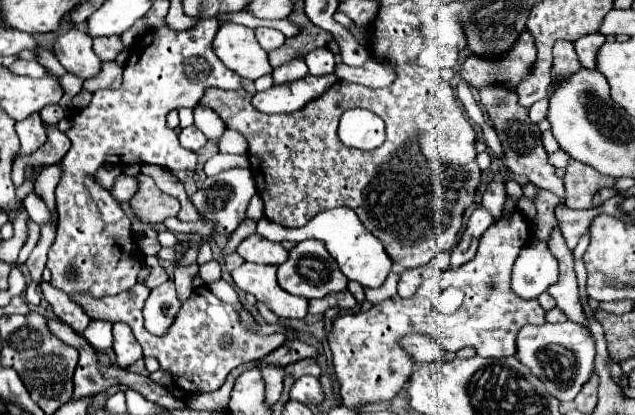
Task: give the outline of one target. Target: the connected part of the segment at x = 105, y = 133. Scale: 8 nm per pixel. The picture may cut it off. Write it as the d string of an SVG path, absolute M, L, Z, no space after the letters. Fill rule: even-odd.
M202 18L194 28L186 32L172 32L166 26L158 30L148 30L136 44L134 52L130 54L126 68L124 68L124 82L118 90L96 90L92 94L92 102L86 108L76 110L70 116L70 130L66 130L66 136L70 138L72 146L68 154L60 160L62 176L56 186L56 208L58 208L58 232L56 240L48 250L48 268L52 272L50 284L68 296L74 294L90 294L92 298L102 298L108 294L120 294L132 288L138 282L138 274L142 264L136 260L134 250L136 250L136 240L130 228L130 218L124 214L120 204L112 200L110 192L106 192L100 184L96 184L94 172L104 164L110 162L108 154L132 154L132 162L136 164L158 164L164 166L172 172L176 170L194 170L196 166L196 154L180 148L176 140L176 132L166 126L166 114L170 110L178 108L194 108L208 86L224 88L224 90L240 90L242 88L242 78L226 68L220 58L212 50L212 40L216 36L216 28L220 24L214 18ZM68 266L76 266L78 270L78 280L70 282L64 278L64 270Z

